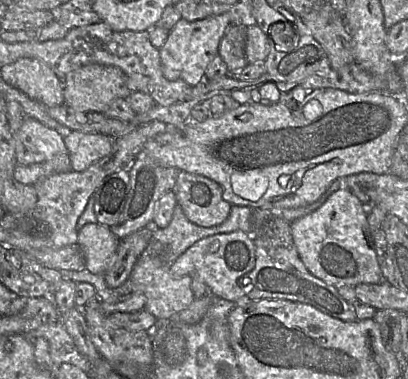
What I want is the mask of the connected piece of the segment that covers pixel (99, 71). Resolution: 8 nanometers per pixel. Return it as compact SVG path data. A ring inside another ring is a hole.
M89 64L67 74L64 104L78 112L103 113L112 101L131 93L127 77L118 67Z

